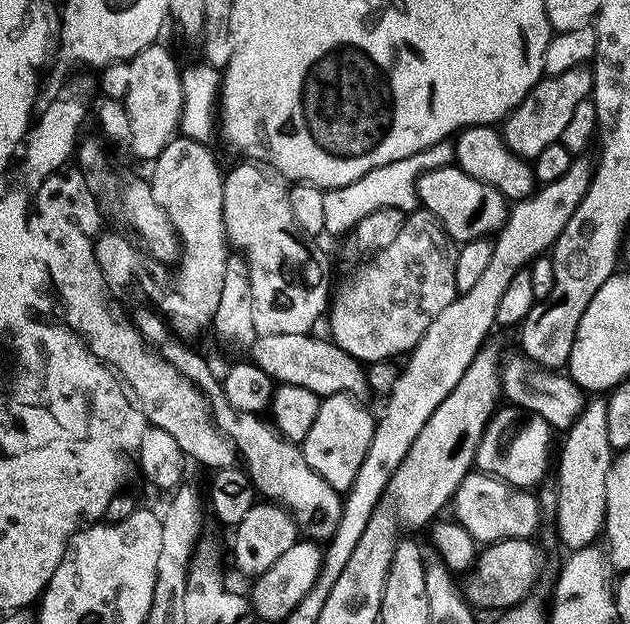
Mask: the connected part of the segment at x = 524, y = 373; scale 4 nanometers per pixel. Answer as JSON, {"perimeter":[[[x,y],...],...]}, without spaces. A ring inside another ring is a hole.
{"perimeter":[[[515,353],[509,360],[507,358],[504,360],[501,390],[504,398],[512,406],[522,407],[543,417],[550,427],[561,433],[573,426],[573,422],[584,411],[587,402],[586,392],[582,391],[579,384],[574,379],[570,379],[568,374],[561,371],[546,371],[544,367],[529,362],[521,353]]]}

